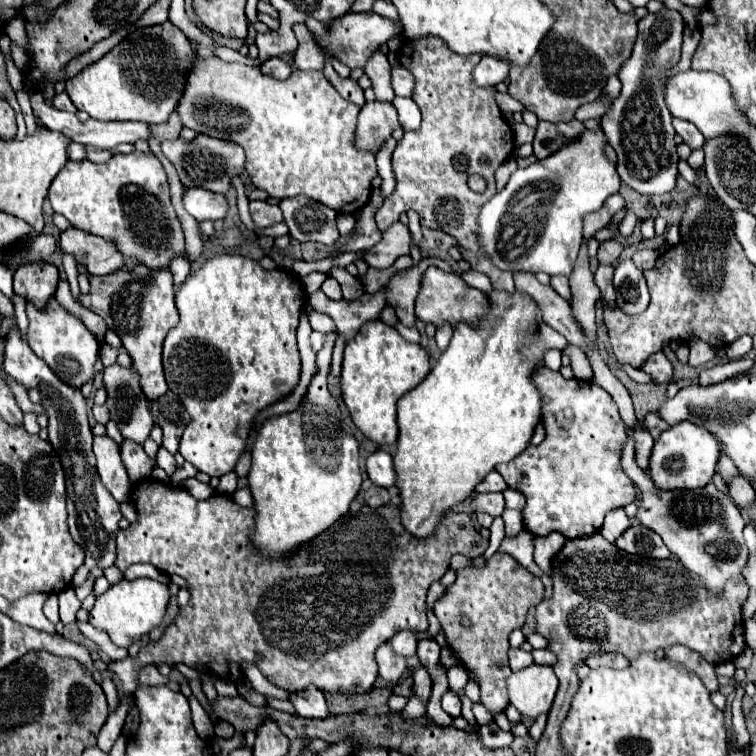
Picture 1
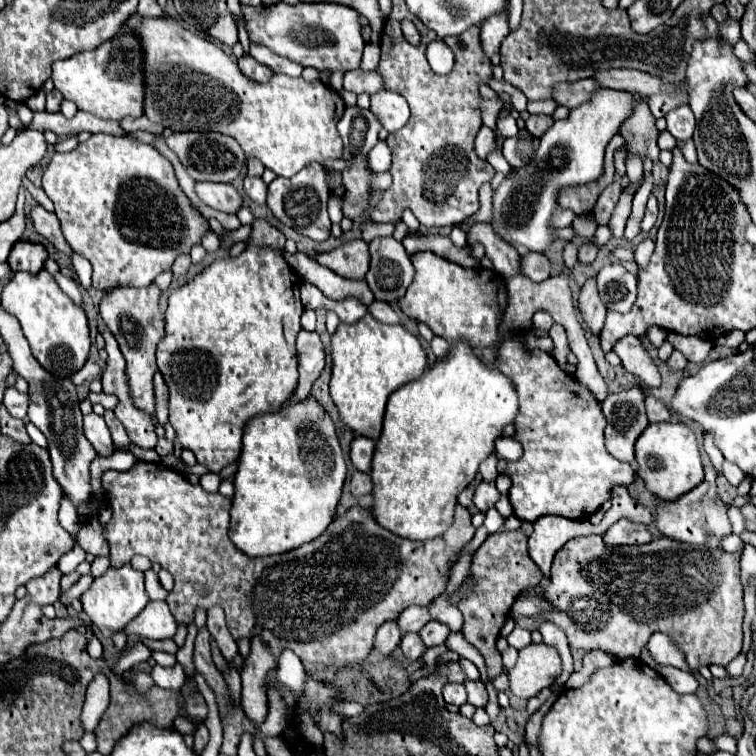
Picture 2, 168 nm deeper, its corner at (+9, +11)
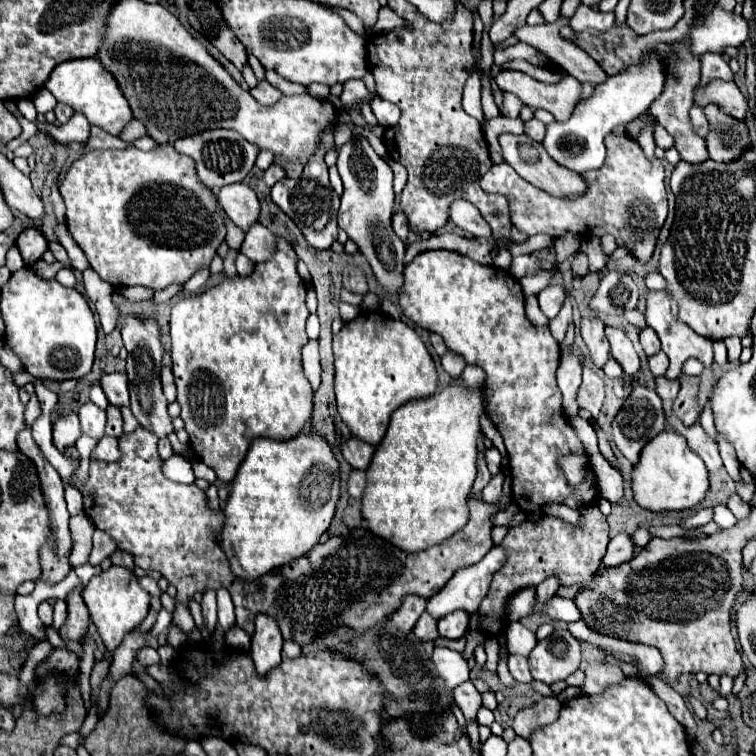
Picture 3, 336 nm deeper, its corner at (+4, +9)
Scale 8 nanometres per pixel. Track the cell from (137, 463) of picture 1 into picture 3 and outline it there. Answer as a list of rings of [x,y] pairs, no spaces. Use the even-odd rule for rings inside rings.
[[[109,407],[107,409],[107,435],[111,437],[121,437],[123,435],[123,417],[121,417],[121,411],[117,407]]]

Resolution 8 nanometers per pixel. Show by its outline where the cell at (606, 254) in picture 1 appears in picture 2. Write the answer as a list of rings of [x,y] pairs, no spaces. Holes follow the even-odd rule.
[[[584,243],[584,245],[580,245],[580,249],[578,249],[578,261],[580,261],[582,265],[592,263],[592,261],[596,259],[596,255],[598,255],[598,249],[596,249],[592,243]]]

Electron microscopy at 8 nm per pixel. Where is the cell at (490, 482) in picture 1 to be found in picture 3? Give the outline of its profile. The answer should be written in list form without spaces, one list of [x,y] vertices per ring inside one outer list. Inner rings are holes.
[[[495,447],[487,449],[487,453],[485,453],[485,461],[487,461],[487,467],[489,467],[491,475],[497,475],[497,473],[501,471],[501,455],[499,455],[499,451],[497,451]]]

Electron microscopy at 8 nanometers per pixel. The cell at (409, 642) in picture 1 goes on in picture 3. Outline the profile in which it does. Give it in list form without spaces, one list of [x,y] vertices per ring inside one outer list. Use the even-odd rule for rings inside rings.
[[[495,545],[479,563],[459,569],[437,595],[427,599],[427,613],[437,621],[459,609],[467,611],[469,615],[475,613],[489,591],[493,573],[503,563],[505,551],[501,545]]]

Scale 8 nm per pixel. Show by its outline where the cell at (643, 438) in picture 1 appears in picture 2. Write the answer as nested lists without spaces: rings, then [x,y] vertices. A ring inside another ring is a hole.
[[[632,387],[600,401],[606,417],[606,449],[618,461],[634,463],[634,443],[648,427],[644,397],[640,387]]]

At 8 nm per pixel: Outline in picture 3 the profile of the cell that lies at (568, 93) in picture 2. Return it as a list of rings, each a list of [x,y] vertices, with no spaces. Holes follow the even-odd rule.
[[[499,71],[495,75],[495,85],[503,93],[517,95],[525,105],[547,109],[555,115],[557,121],[567,121],[571,117],[571,111],[575,103],[581,99],[583,85],[571,77],[565,75],[559,83],[541,83],[521,71]]]

